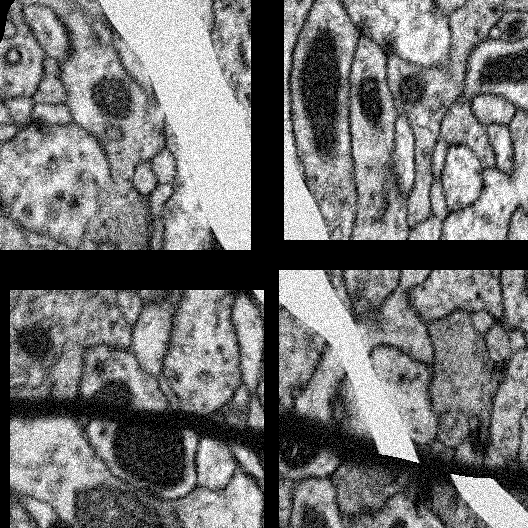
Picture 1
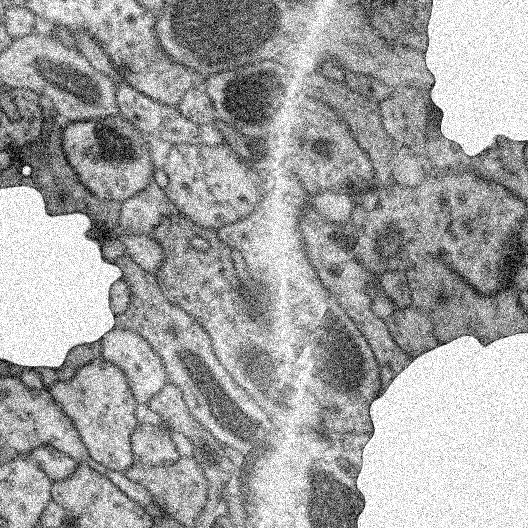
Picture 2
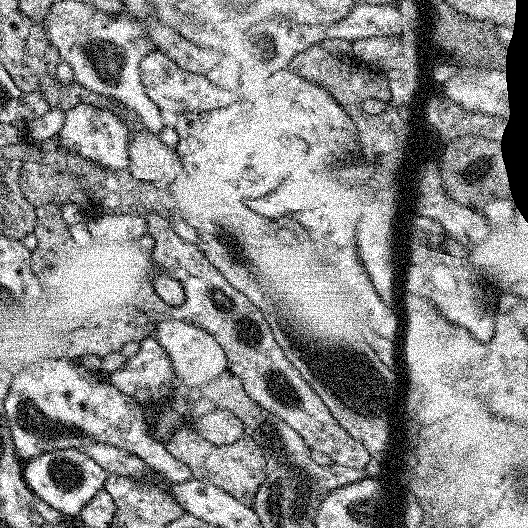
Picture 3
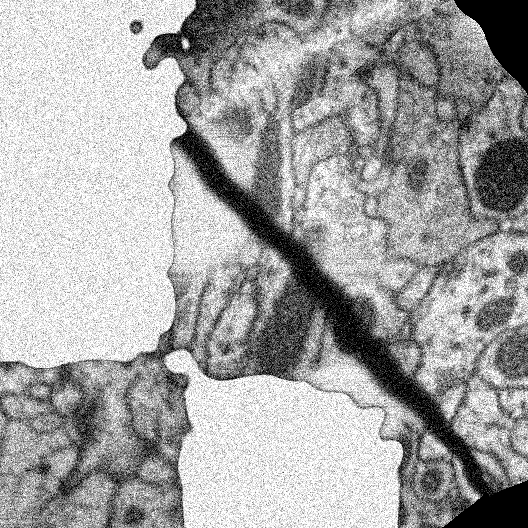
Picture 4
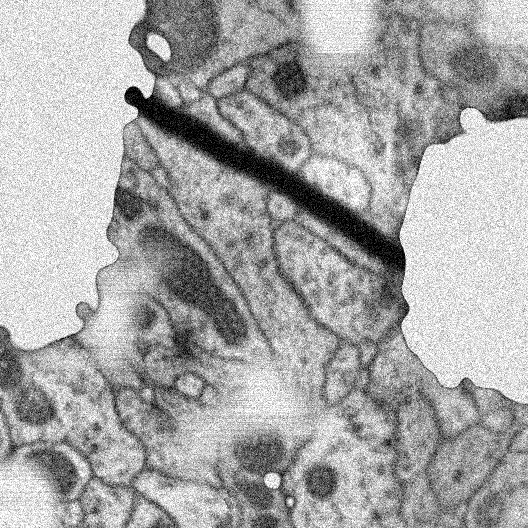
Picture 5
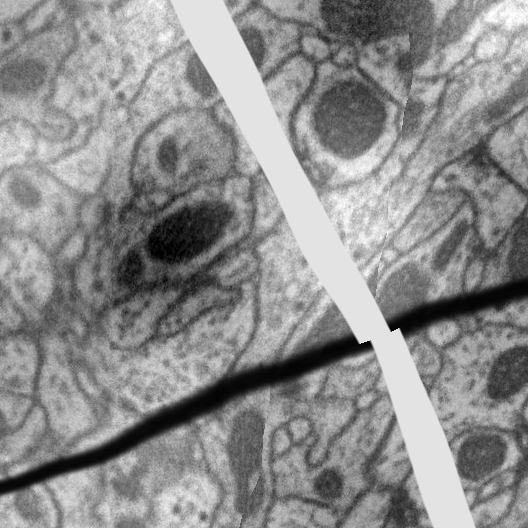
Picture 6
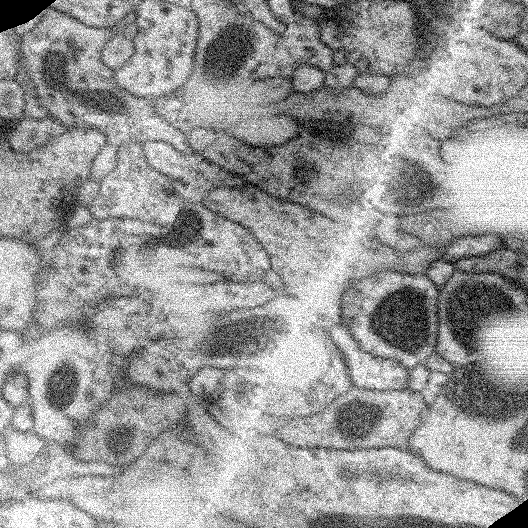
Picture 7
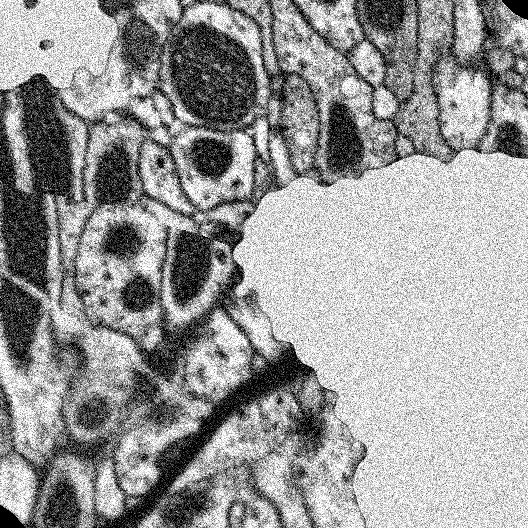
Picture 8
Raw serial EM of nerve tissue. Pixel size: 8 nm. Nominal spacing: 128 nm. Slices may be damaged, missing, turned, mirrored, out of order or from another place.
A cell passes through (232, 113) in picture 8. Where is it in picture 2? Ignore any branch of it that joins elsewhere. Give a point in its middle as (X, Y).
(166, 123)

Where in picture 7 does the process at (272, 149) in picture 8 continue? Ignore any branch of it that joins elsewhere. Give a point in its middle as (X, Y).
(388, 233)

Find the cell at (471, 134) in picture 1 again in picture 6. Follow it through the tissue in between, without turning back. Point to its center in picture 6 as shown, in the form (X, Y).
(342, 479)

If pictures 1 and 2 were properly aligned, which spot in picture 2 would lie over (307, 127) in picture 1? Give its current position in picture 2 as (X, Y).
(334, 326)

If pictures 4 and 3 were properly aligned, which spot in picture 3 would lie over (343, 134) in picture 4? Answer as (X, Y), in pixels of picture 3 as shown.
(117, 197)

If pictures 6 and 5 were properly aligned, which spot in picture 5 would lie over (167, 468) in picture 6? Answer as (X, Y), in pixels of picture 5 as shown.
(354, 470)

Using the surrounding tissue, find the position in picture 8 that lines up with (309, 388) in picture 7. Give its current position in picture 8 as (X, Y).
(110, 243)

